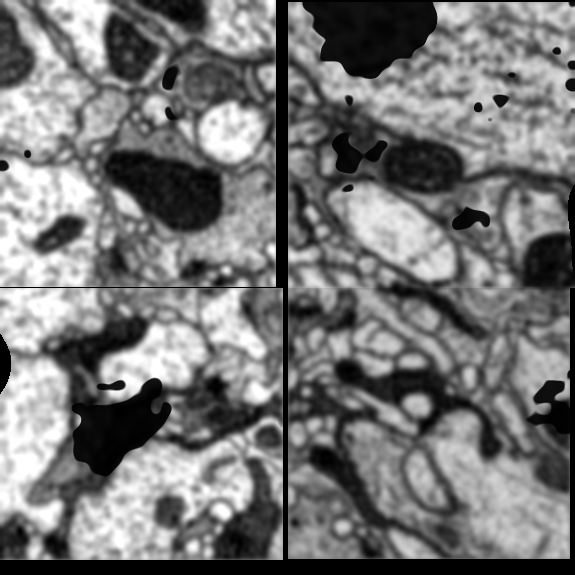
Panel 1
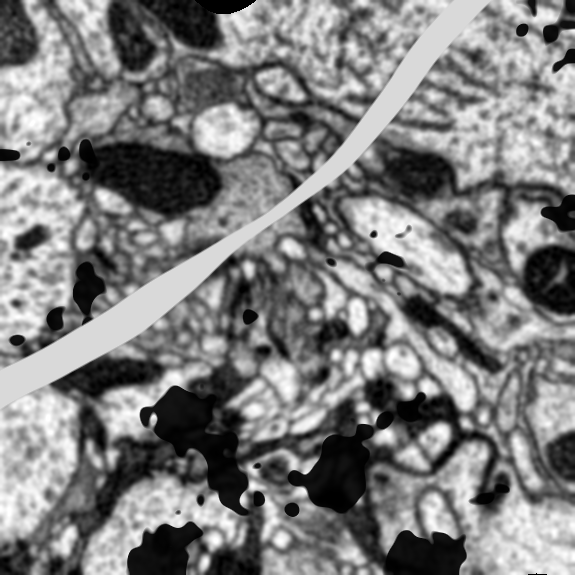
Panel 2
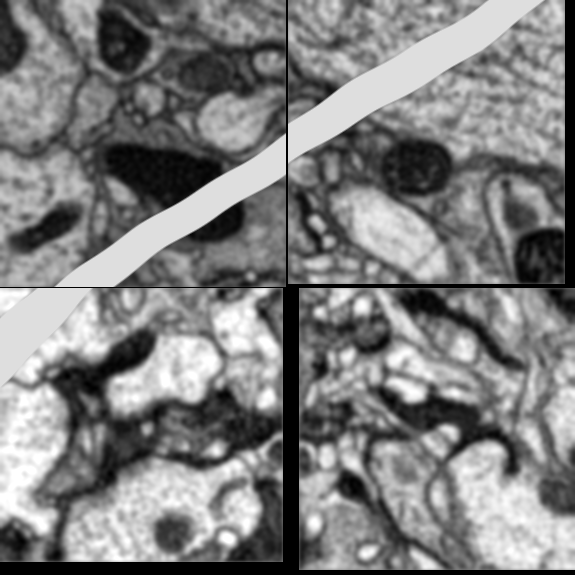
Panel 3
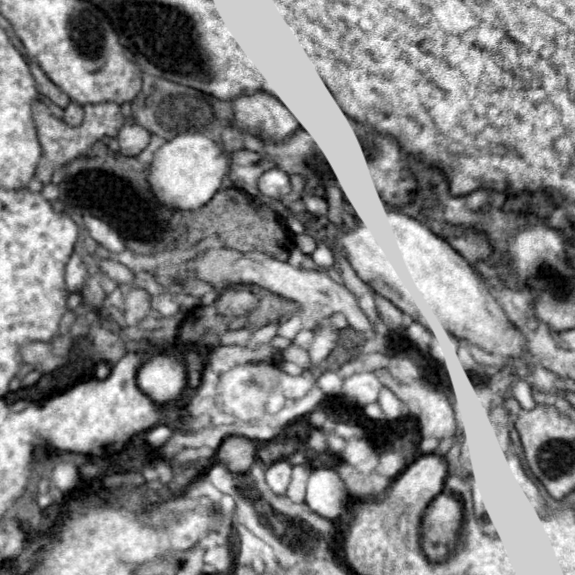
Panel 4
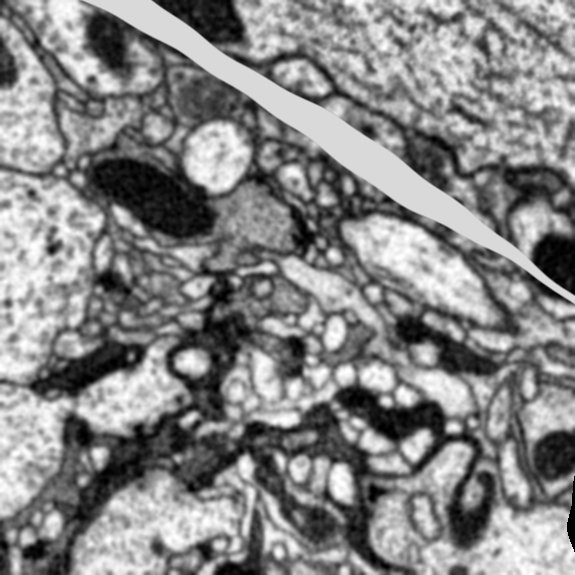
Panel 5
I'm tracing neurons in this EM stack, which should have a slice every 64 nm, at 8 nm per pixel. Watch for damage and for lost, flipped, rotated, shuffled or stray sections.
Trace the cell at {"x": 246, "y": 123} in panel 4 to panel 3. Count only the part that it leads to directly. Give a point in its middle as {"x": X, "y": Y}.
{"x": 267, "y": 62}

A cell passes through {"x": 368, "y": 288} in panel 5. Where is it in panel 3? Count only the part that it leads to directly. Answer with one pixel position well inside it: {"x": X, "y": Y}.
{"x": 372, "y": 266}

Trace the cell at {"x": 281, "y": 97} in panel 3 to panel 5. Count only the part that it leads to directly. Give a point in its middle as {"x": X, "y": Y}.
{"x": 217, "y": 156}

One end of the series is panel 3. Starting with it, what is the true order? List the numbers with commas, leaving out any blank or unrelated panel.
3, 1, 2, 5, 4

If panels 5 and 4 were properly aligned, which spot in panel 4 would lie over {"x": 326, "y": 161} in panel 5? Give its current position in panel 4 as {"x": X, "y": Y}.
{"x": 309, "y": 168}

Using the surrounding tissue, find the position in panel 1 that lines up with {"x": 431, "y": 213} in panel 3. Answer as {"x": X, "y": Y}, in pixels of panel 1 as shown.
{"x": 438, "y": 213}

